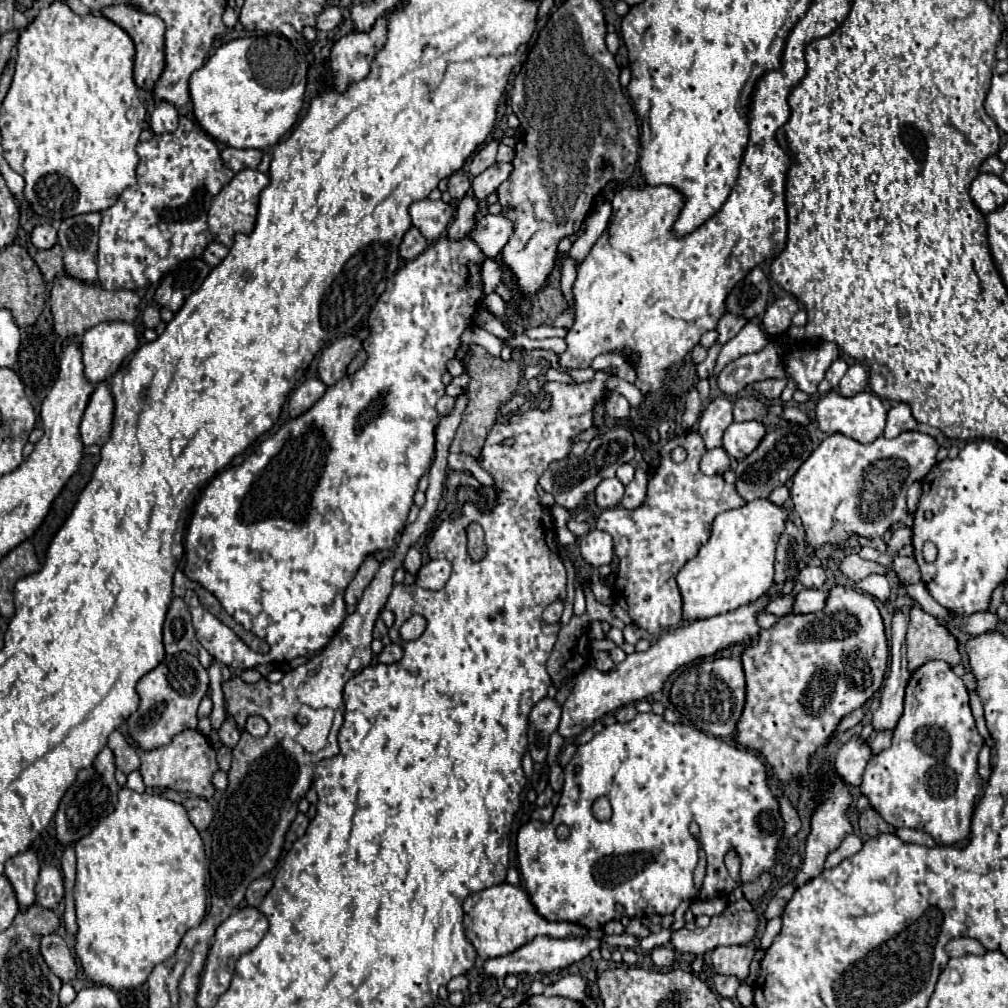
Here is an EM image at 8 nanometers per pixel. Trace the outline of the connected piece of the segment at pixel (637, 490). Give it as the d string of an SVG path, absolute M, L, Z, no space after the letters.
M642 469L636 471L634 479L626 485L626 491L624 491L624 497L622 497L622 507L624 509L636 509L642 505L644 497L646 497L646 485L648 485L648 477Z

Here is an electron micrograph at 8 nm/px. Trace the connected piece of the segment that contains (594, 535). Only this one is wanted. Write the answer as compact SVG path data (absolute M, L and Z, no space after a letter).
M592 529L588 535L580 537L578 547L580 547L580 553L586 559L586 563L590 563L594 567L608 565L614 555L612 537L600 529Z

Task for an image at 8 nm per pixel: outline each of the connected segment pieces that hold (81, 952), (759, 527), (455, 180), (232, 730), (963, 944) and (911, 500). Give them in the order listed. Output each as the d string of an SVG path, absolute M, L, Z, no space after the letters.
M122 787L114 811L76 843L76 859L76 953L84 973L116 991L142 985L154 965L172 957L184 933L206 915L206 855L200 833L180 803Z
M766 497L720 513L712 523L708 543L682 567L676 577L684 599L684 619L716 617L764 597L772 587L776 543L786 527L786 521L788 511Z
M454 173L454 175L450 177L450 181L448 181L448 193L450 193L452 199L460 201L460 199L468 193L468 189L470 189L470 179L468 179L468 175L464 175L464 173Z
M226 719L226 723L220 727L218 735L220 735L222 745L224 745L224 747L230 747L230 749L232 749L232 747L238 743L238 739L240 739L240 731L238 731L238 727L236 727L236 723L234 723L232 719Z
M956 937L956 939L950 939L950 943L946 943L946 953L950 957L962 957L966 953L984 953L986 949L976 941L976 939L970 939L970 937Z
M912 483L912 487L908 489L908 511L914 513L916 511L916 505L918 505L918 499L922 495L922 489L920 489L920 483Z

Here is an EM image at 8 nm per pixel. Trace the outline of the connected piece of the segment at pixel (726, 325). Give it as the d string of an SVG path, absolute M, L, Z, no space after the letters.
M726 313L726 315L718 321L718 327L716 327L716 331L718 331L718 339L716 339L716 343L720 343L720 345L728 343L732 337L738 335L738 331L740 331L744 325L746 325L746 319L742 319L742 317L734 317L734 315Z

